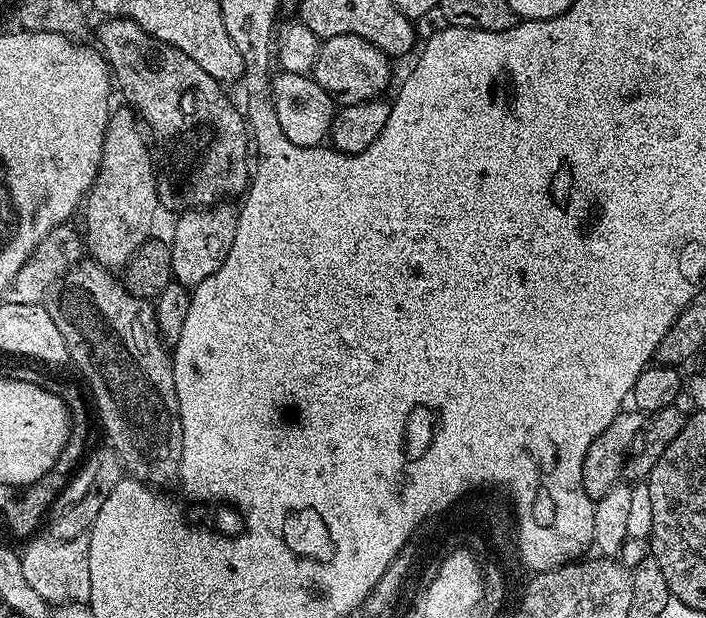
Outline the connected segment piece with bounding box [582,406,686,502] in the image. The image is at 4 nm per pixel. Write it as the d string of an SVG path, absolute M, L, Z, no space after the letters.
M673 406L657 412L621 411L614 422L610 422L610 426L606 426L606 430L602 430L594 442L590 442L590 450L586 450L582 466L582 482L592 501L600 500L606 490L616 487L621 481L640 482L648 476L685 424L685 413L680 413L678 409Z

